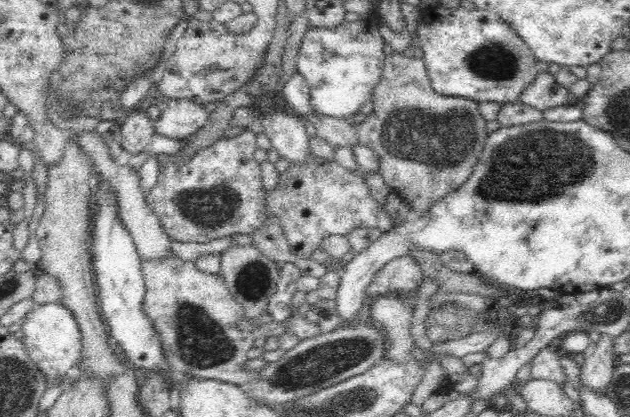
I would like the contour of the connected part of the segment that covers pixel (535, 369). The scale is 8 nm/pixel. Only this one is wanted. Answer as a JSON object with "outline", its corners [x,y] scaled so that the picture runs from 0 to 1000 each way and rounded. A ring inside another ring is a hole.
{"outline":[[[862,837],[846,868],[843,871],[843,894],[837,916],[852,914],[852,909],[862,909],[865,914],[878,914],[892,935],[897,933],[894,926],[910,923],[903,916],[903,904],[897,897],[897,882],[890,873],[890,859],[887,859],[887,847],[871,842],[871,837]]]}

